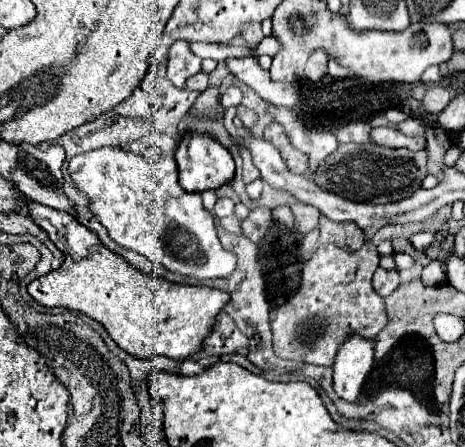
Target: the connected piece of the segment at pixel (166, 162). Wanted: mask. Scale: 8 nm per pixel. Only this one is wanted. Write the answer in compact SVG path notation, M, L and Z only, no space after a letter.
M99 148L99 150L91 150L75 156L69 162L69 172L77 188L87 194L91 212L107 228L111 240L115 240L119 246L127 250L135 250L171 272L199 278L199 280L227 278L235 270L237 258L221 246L213 216L203 208L201 194L183 192L179 184L177 168L175 168L174 154L163 156L161 152L161 155L150 155L150 158L145 160L121 148Z

